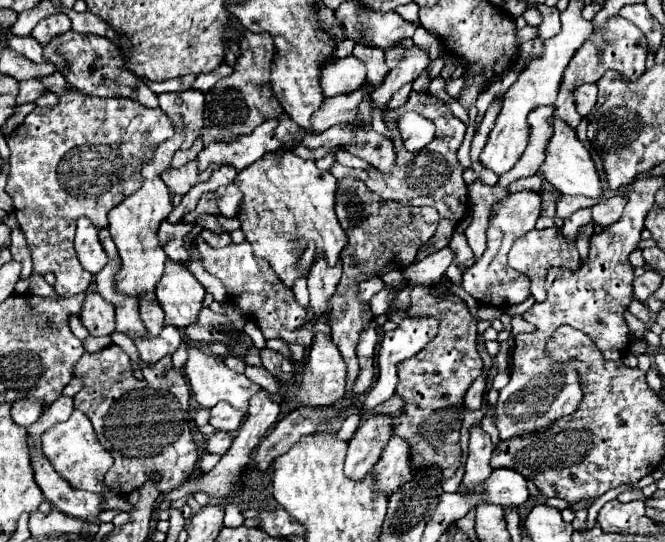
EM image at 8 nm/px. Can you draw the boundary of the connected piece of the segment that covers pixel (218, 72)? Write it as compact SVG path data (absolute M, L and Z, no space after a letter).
M222 64L220 68L216 68L216 70L208 72L208 74L198 74L196 80L194 80L194 84L192 84L192 88L200 90L200 92L208 92L220 78L224 78L228 74L232 74L232 68L226 66L226 64Z

